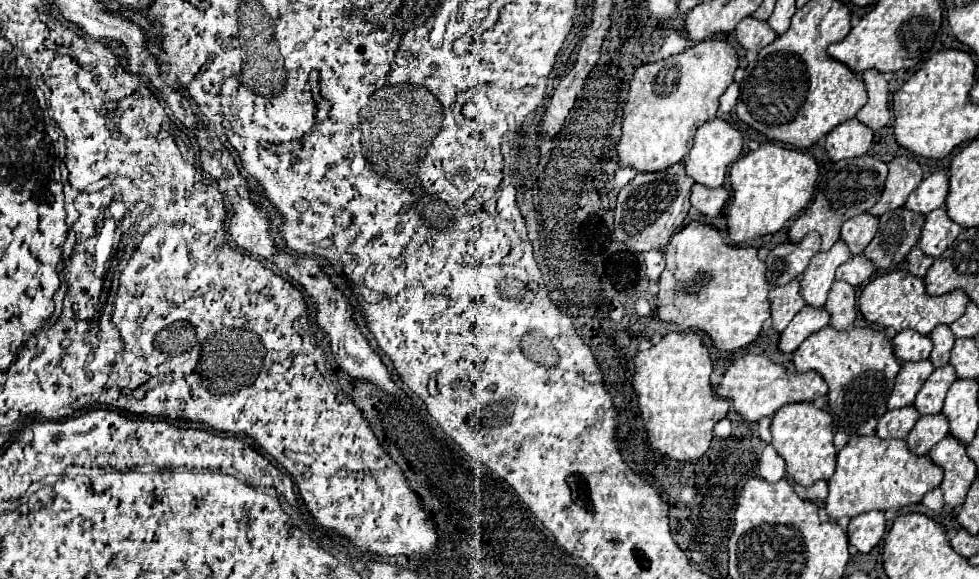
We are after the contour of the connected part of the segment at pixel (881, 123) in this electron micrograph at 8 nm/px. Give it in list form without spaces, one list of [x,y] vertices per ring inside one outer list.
[[[863,72],[863,82],[867,90],[867,104],[857,112],[857,120],[871,128],[873,132],[885,128],[891,120],[889,110],[889,84],[881,72]]]

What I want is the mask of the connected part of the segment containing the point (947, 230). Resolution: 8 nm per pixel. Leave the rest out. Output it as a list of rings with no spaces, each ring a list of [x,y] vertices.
[[[943,208],[929,212],[921,228],[919,248],[931,258],[939,258],[943,250],[959,236],[961,230],[963,228],[959,228],[959,224],[955,226],[951,224],[951,220],[947,220],[947,212],[943,212]]]

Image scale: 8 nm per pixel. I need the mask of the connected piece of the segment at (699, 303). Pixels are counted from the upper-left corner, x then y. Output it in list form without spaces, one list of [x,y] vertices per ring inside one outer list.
[[[691,222],[683,230],[679,230],[665,248],[667,266],[659,278],[659,306],[657,316],[665,322],[673,322],[681,330],[703,330],[711,336],[713,346],[717,350],[736,351],[737,348],[751,344],[759,332],[763,322],[771,316],[767,306],[769,284],[765,280],[765,262],[757,258],[757,248],[751,246],[729,246],[723,242],[719,232],[713,226]]]

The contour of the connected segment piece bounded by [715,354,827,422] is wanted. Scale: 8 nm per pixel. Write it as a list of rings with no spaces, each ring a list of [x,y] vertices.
[[[749,354],[741,360],[733,362],[721,384],[717,386],[717,396],[727,398],[733,402],[733,408],[737,414],[743,416],[747,422],[757,422],[765,416],[773,416],[781,406],[791,402],[813,402],[819,396],[827,394],[827,384],[823,378],[819,378],[817,372],[805,372],[805,374],[787,374],[787,370],[775,362],[771,362],[765,356]]]

